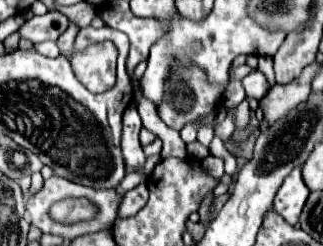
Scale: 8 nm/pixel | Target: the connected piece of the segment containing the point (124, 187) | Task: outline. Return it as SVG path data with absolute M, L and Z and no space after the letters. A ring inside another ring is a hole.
M127 173L125 175L125 179L123 179L123 183L121 183L121 187L119 187L119 191L131 191L133 187L137 187L137 183L145 183L147 181L147 177L145 175L141 175L141 173Z

